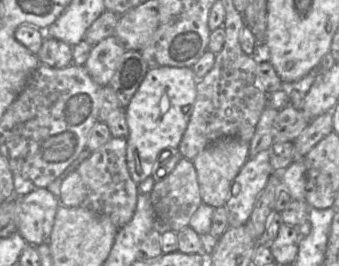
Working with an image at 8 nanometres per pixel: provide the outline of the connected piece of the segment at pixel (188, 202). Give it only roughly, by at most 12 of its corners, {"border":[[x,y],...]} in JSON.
{"border":[[182,157],[155,183],[156,228],[177,233],[202,204],[193,162]]}

